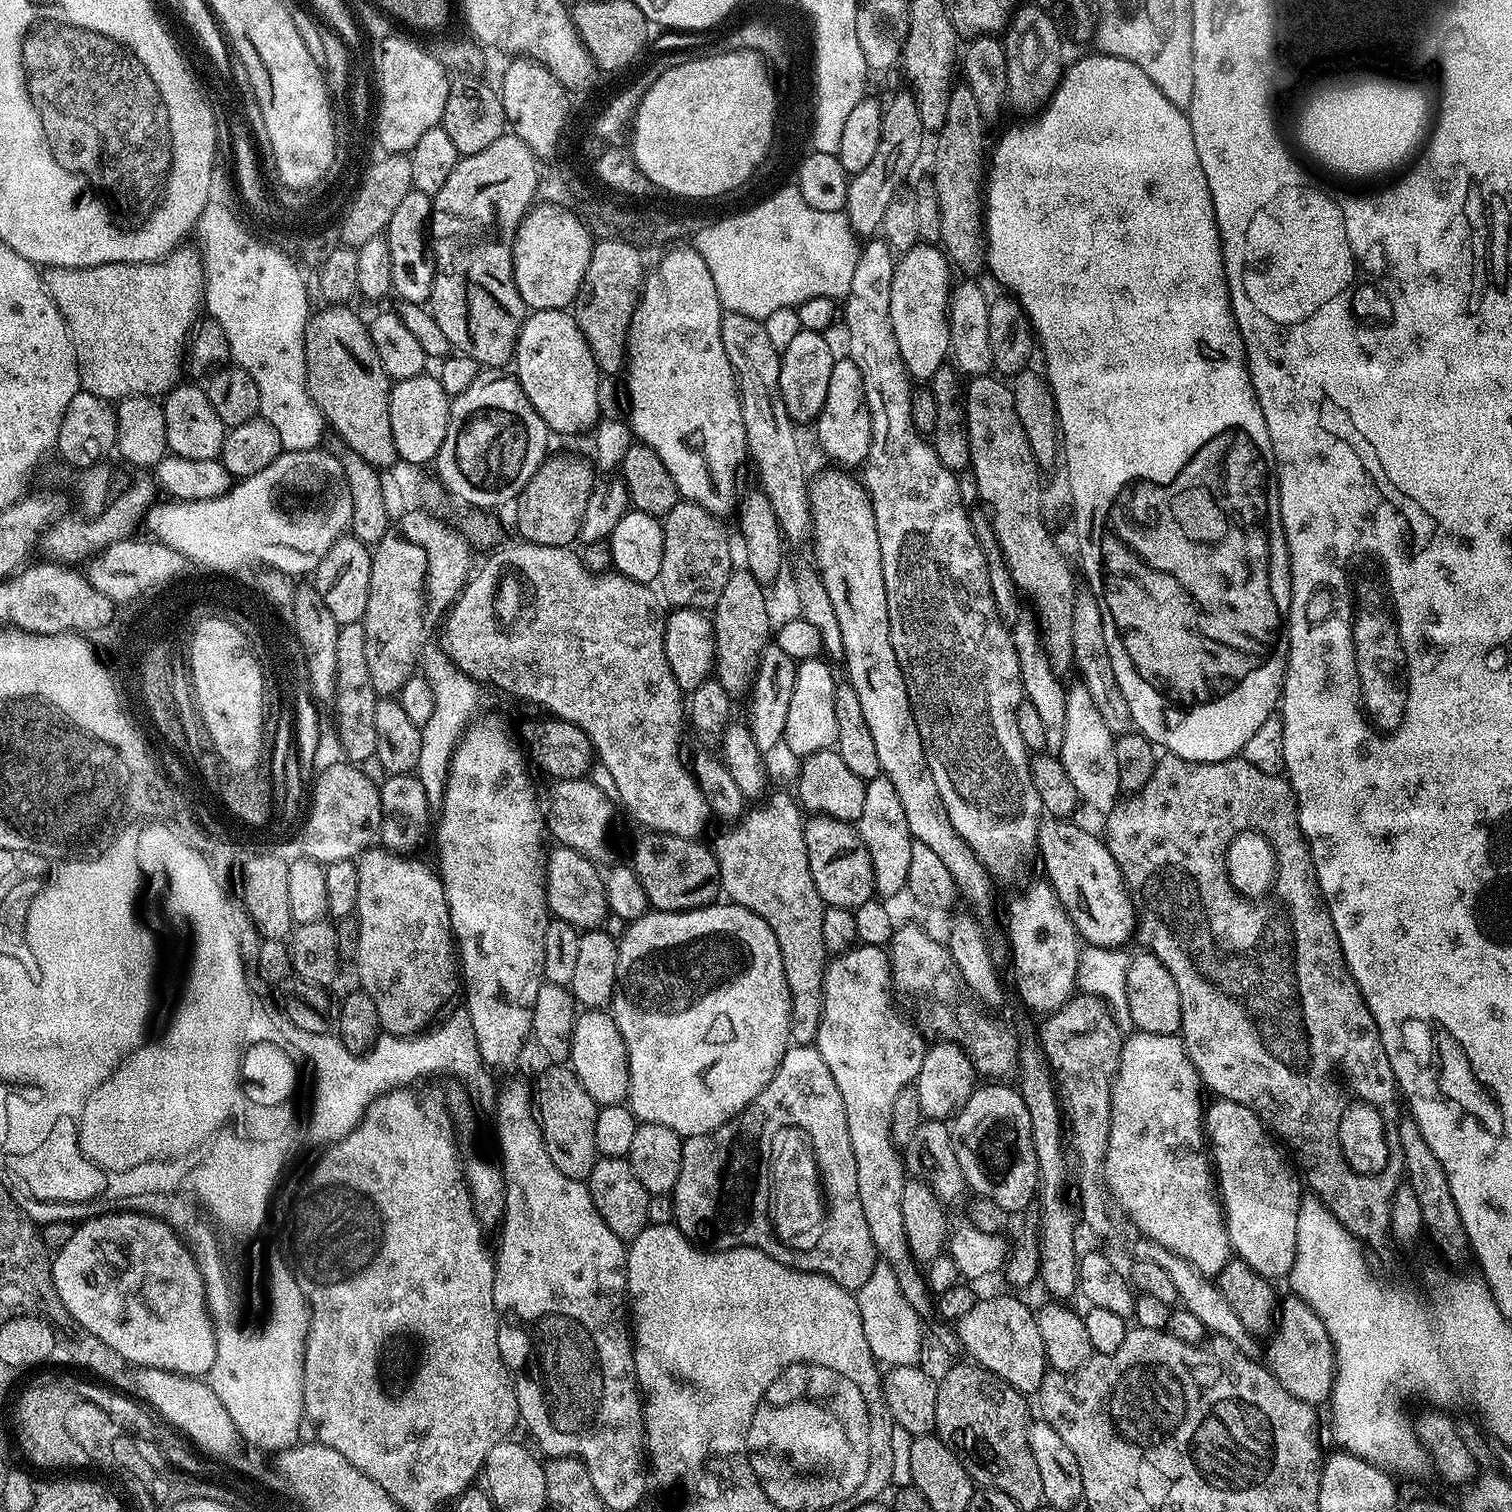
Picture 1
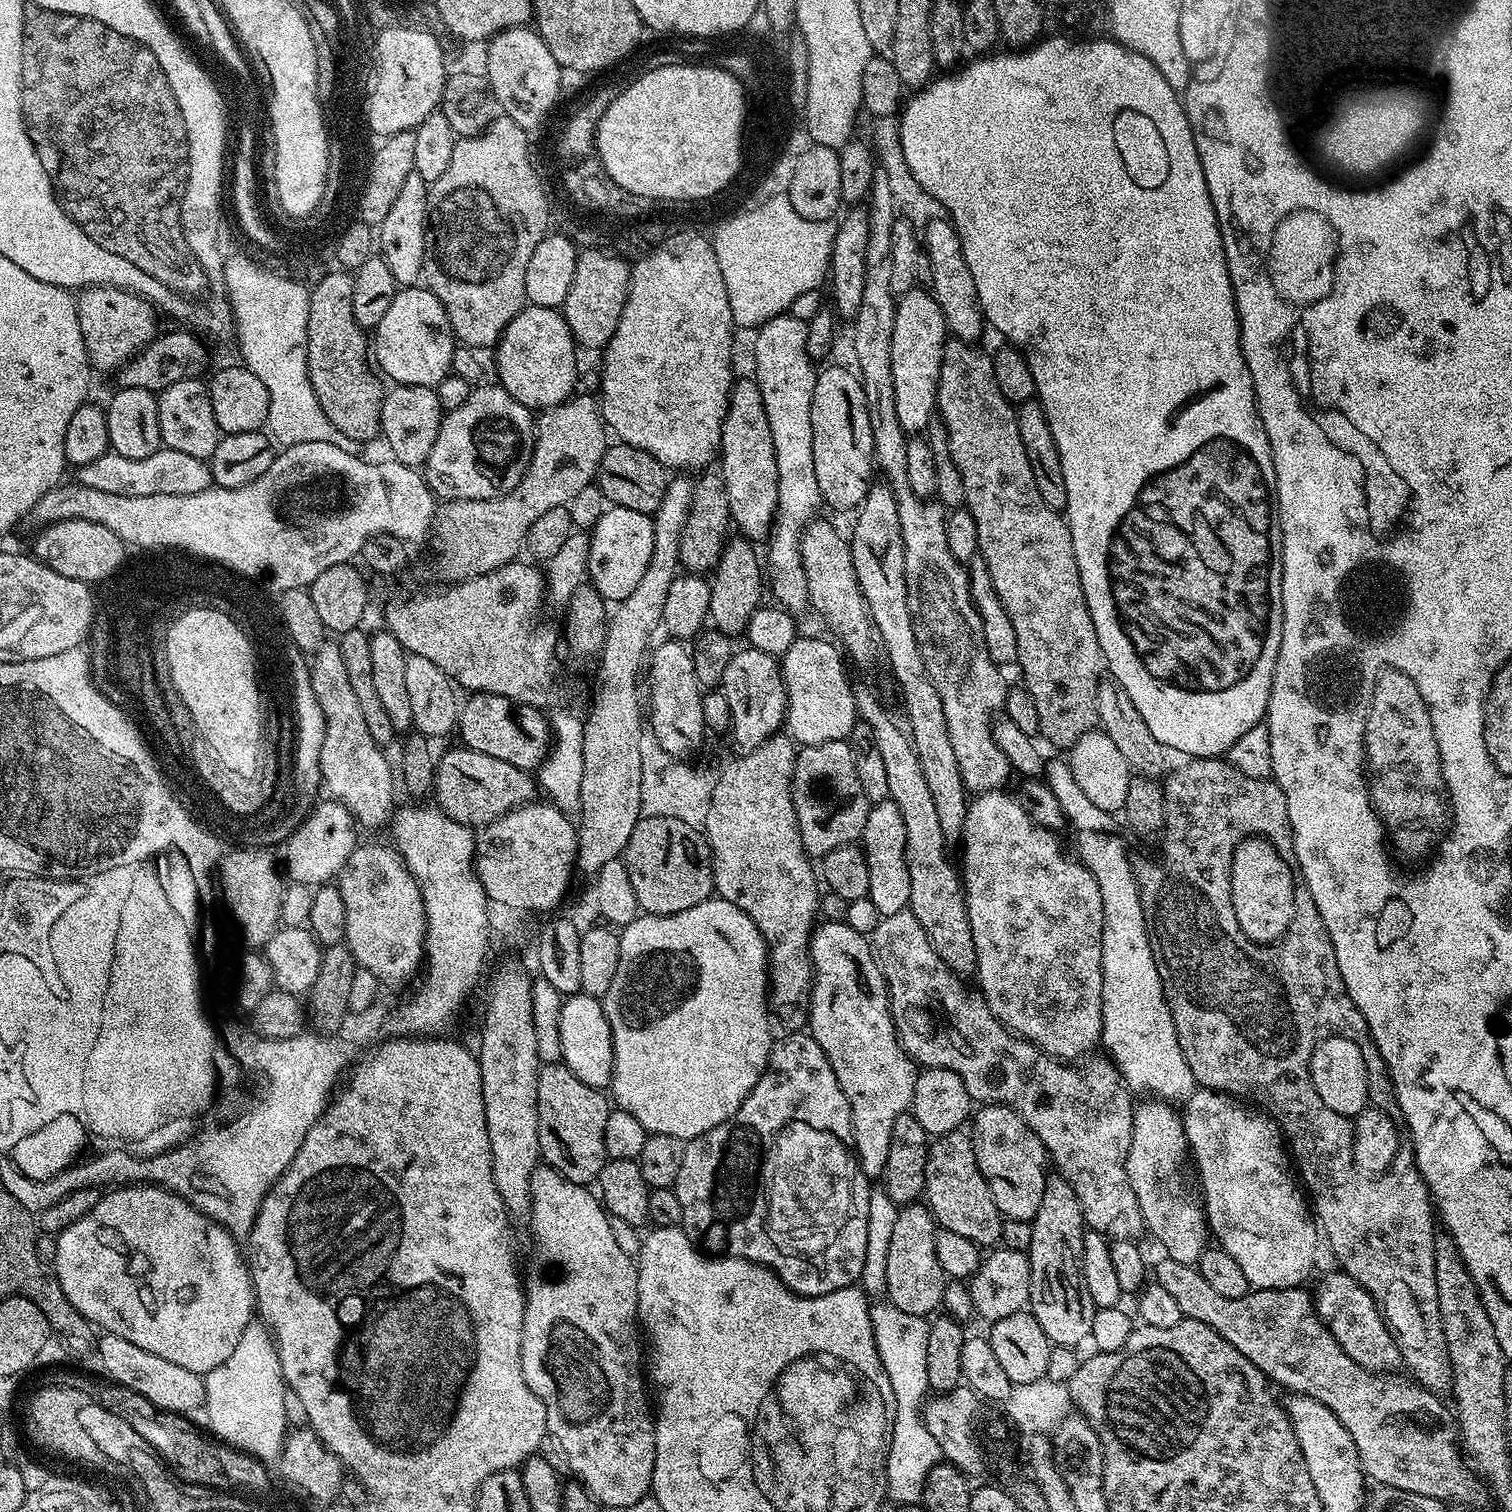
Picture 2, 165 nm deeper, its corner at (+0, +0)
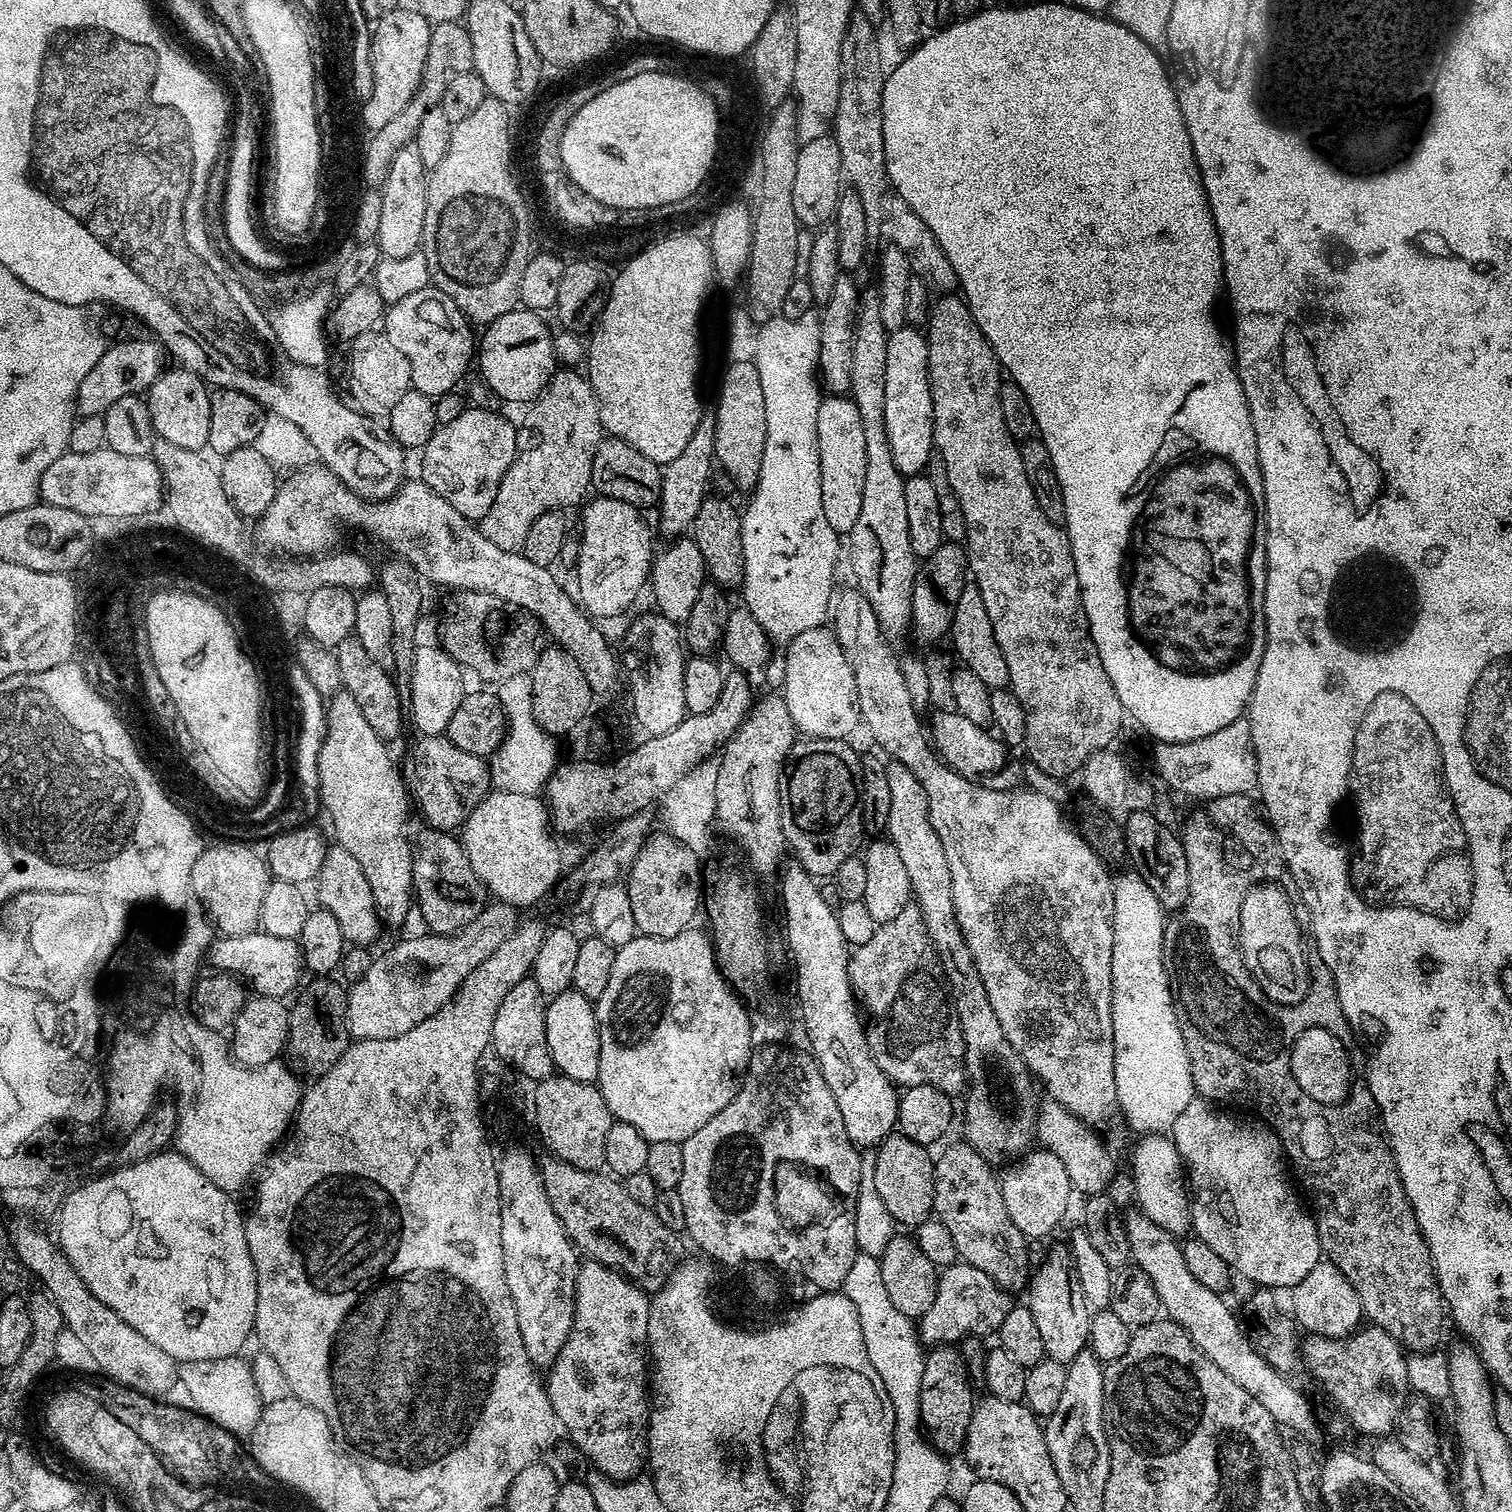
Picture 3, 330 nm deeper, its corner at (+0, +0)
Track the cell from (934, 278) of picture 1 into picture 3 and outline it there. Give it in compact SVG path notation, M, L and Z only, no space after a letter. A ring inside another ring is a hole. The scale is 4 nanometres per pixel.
M905 326L889 331L886 342L886 438L894 454L894 462L905 477L923 473L934 451L932 442L932 391L928 377L928 341L919 327Z

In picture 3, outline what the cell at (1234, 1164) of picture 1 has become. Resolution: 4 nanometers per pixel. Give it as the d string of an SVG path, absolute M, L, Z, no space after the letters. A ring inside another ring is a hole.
M1194 1098L1190 1106L1178 1114L1178 1122L1174 1122L1170 1130L1190 1181L1191 1231L1195 1239L1206 1242L1206 1246L1211 1246L1220 1257L1226 1258L1237 1277L1245 1276L1264 1290L1290 1290L1302 1282L1302 1278L1306 1278L1306 1274L1310 1274L1322 1259L1316 1221L1290 1179L1284 1149L1280 1147L1276 1133L1263 1122L1251 1124L1228 1112L1231 1111L1213 1101Z

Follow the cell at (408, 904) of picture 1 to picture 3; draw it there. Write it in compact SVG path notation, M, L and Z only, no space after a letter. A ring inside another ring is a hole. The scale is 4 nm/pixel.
M339 846L329 847L320 867L320 874L314 881L315 888L320 895L319 907L334 914L338 926L342 926L345 941L352 946L372 946L380 936L382 921L376 912L370 882L366 882L366 874L362 874L362 866L358 866L358 862L350 855L350 850Z

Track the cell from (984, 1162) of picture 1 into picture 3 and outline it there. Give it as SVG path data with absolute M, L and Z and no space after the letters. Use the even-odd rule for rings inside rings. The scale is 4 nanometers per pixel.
M1029 1150L1015 1162L1009 1163L999 1182L1002 1202L1006 1202L1006 1214L1010 1214L1014 1226L1022 1230L1025 1238L1048 1238L1059 1226L1068 1208L1068 1195L1073 1195L1074 1189L1066 1174L1066 1166L1062 1166L1059 1158L1047 1150L1036 1151Z

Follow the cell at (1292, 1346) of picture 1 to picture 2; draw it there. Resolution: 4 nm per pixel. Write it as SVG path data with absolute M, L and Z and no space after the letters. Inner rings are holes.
M1161 1258L1154 1264L1154 1280L1162 1286L1162 1290L1167 1290L1178 1301L1178 1310L1182 1310L1185 1318L1213 1328L1273 1385L1281 1384L1288 1388L1289 1393L1301 1392L1304 1396L1321 1400L1336 1415L1338 1422L1346 1426L1350 1438L1354 1438L1360 1467L1369 1481L1376 1480L1372 1482L1406 1490L1410 1494L1422 1494L1435 1500L1457 1500L1472 1508L1482 1507L1487 1500L1489 1503L1490 1492L1485 1481L1473 1471L1461 1449L1452 1445L1458 1440L1458 1421L1449 1409L1448 1412L1444 1409L1444 1404L1440 1401L1443 1399L1403 1375L1377 1374L1358 1366L1358 1362L1354 1362L1354 1358L1350 1358L1350 1354L1346 1354L1346 1350L1342 1350L1342 1346L1334 1342L1334 1334L1330 1334L1330 1330L1326 1330L1326 1326L1320 1321L1313 1297L1309 1293L1307 1296L1303 1287L1258 1288L1249 1290L1242 1298L1222 1298L1222 1294L1217 1294L1206 1283L1206 1278L1202 1278L1199 1267L1167 1258Z

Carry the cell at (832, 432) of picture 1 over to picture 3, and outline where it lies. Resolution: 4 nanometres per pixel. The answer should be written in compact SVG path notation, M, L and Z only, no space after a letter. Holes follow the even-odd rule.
M828 394L821 399L818 406L818 458L822 470L822 510L826 513L826 522L830 522L837 534L847 534L851 532L854 522L858 522L858 514L862 514L862 486L866 486L866 438L862 431L862 414L858 414L858 406L847 395Z

